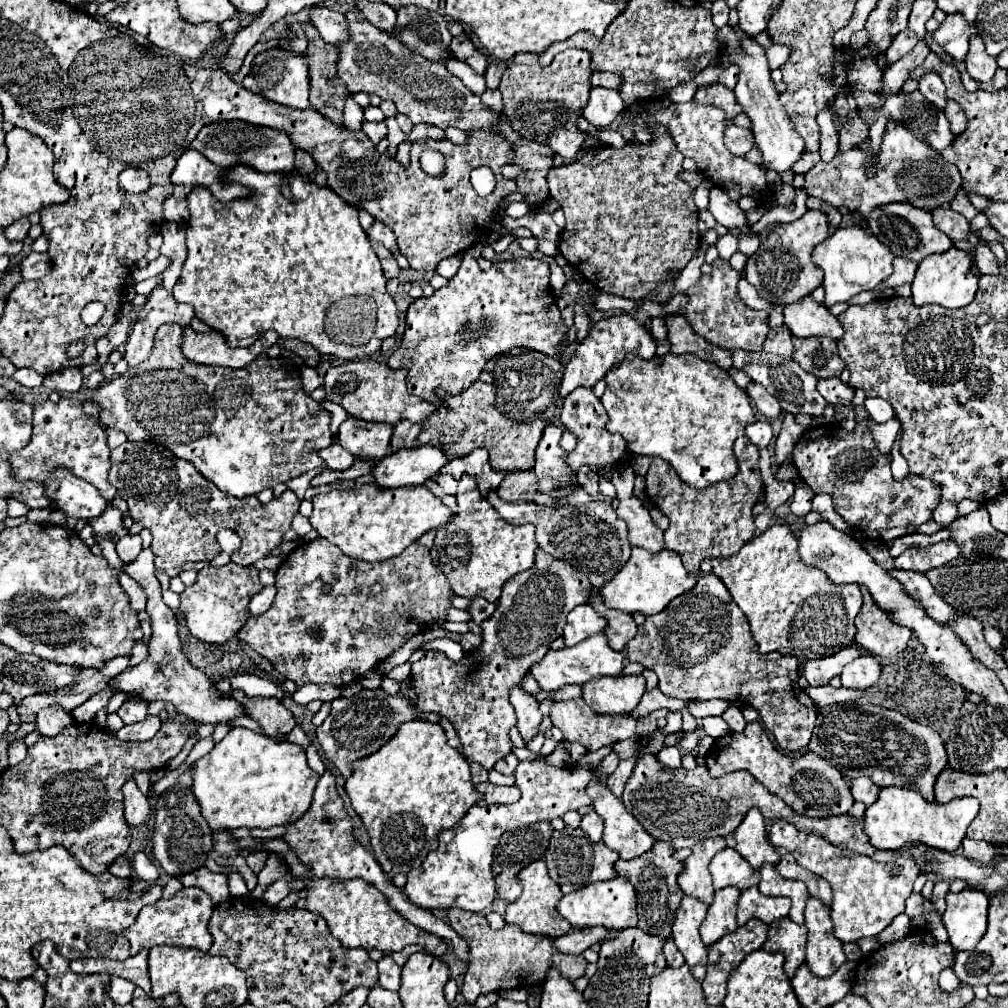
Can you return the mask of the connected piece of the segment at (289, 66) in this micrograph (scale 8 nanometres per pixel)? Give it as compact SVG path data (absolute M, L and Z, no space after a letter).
M274 47L268 51L262 51L254 57L250 73L244 77L242 87L246 87L252 93L258 93L274 103L296 107L296 109L308 109L308 93L310 93L310 77L308 77L308 55L294 53L292 49Z

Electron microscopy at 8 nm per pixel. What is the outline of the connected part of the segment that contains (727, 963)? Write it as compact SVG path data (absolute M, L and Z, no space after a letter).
M750 919L746 925L726 933L720 941L708 947L708 971L702 981L708 1005L720 1005L724 1001L728 975L748 953L762 947L766 935L768 925L764 925L760 919Z

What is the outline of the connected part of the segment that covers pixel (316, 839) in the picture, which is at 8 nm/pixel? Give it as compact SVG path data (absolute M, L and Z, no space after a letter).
M326 771L320 779L318 779L318 785L316 785L316 791L314 791L314 801L308 809L308 813L304 813L296 823L292 823L284 835L284 839L290 843L290 847L298 853L300 861L304 865L308 865L314 875L318 877L330 877L330 879L354 879L354 877L360 877L372 885L376 885L386 897L388 901L392 903L392 907L402 913L410 923L426 929L428 933L434 933L438 937L446 937L450 939L450 945L452 945L452 951L454 955L468 963L470 959L470 951L468 951L468 943L442 919L434 917L432 913L424 911L424 909L418 909L416 905L412 905L410 901L404 899L404 895L384 877L380 865L374 861L374 857L356 841L354 843L354 835L352 835L352 825L350 825L350 817L344 809L344 803L342 799L338 797L338 791L336 791L336 779L330 771Z

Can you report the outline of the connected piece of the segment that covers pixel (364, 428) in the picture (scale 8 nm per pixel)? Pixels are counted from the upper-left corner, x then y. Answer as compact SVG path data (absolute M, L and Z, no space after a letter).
M348 417L338 431L338 443L354 457L384 457L392 437L390 423L368 423Z

